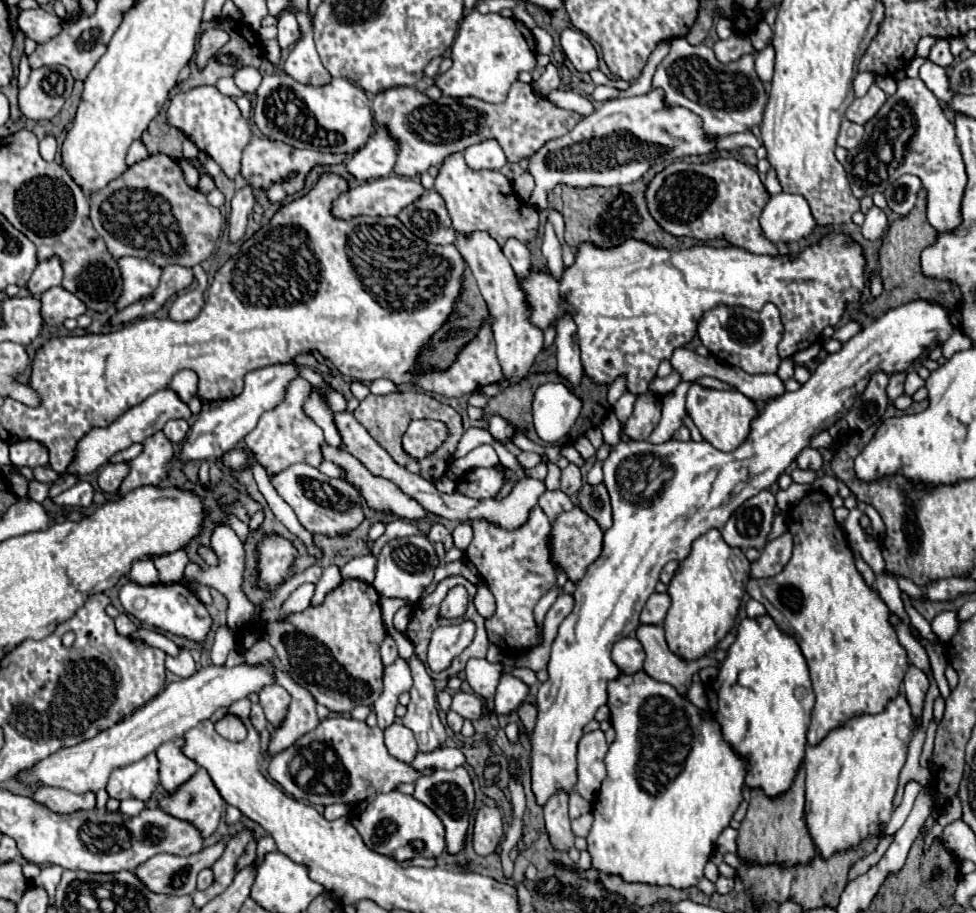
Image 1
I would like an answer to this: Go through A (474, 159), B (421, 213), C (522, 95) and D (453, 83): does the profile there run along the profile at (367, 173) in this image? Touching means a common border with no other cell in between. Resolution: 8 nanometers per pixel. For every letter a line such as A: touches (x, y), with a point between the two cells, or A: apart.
A: apart
B: apart
C: touches (395, 142)
D: apart

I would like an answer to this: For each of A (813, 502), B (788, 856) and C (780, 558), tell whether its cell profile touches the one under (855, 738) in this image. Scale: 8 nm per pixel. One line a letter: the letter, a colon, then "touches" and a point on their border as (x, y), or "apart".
A: touches (853, 716)
B: touches (804, 810)
C: apart

